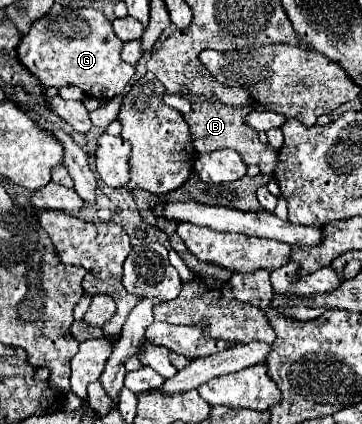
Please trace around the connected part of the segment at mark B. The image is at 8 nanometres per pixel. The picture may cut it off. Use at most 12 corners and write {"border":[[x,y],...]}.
{"border":[[193,97],[183,119],[197,153],[229,147],[271,175],[277,151],[245,123],[253,103]]}

